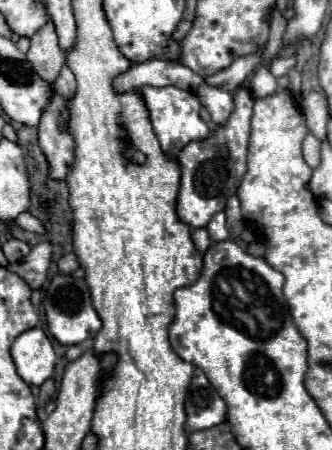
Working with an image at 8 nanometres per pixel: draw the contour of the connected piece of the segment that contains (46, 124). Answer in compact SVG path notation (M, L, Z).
M52 89L38 123L38 143L50 165L48 177L54 181L64 181L74 163L74 139L66 131L68 107L66 101Z

